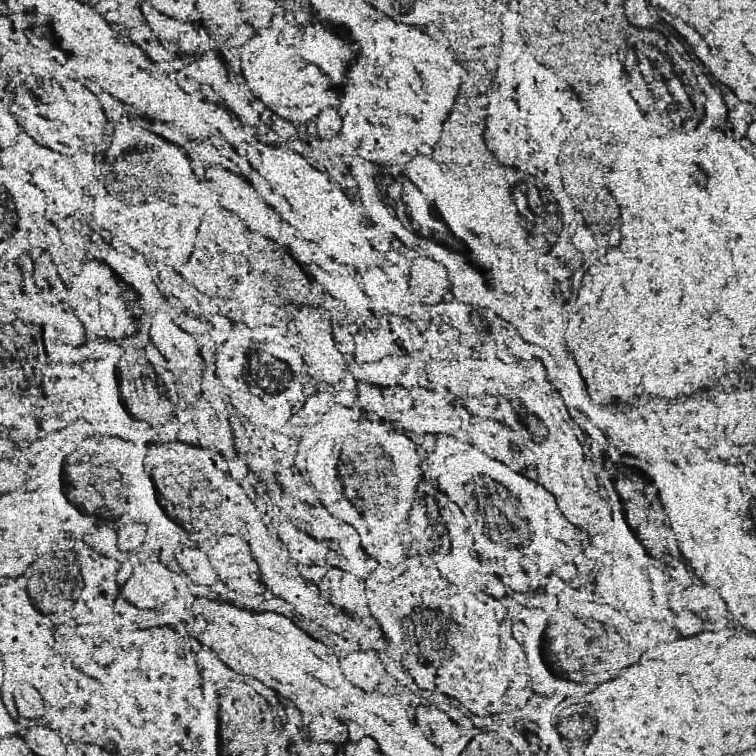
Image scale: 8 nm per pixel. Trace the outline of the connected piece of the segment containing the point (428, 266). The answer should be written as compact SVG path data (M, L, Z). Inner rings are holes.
M422 258L410 266L410 288L420 304L438 304L448 288L448 272L442 264Z

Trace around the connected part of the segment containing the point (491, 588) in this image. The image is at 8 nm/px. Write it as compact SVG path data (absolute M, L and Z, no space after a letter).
M492 576L492 580L488 582L486 590L488 590L494 598L502 598L502 596L506 596L506 594L508 594L508 592L506 592L506 586L498 580L498 576Z

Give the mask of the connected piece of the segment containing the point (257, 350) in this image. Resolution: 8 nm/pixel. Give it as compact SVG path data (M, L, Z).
M236 326L228 340L218 348L214 370L224 397L240 416L254 426L264 426L270 432L282 432L288 420L302 410L304 394L300 358L288 348L280 332L272 328L250 330Z

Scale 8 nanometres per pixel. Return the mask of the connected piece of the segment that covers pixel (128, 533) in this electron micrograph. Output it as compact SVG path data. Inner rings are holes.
M142 520L128 522L118 530L118 552L138 552L146 540L146 526Z

